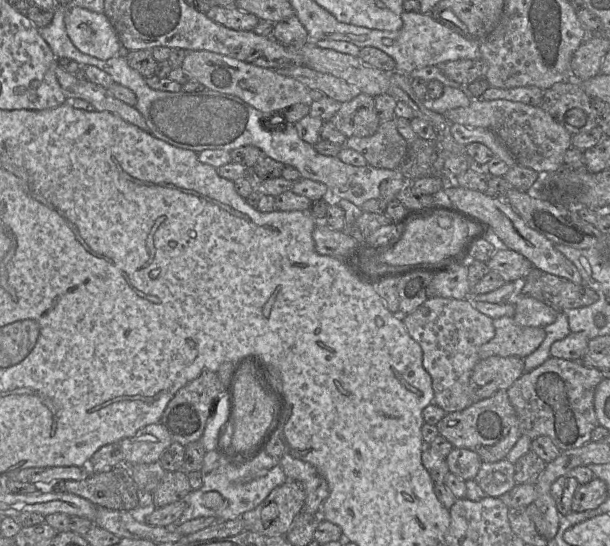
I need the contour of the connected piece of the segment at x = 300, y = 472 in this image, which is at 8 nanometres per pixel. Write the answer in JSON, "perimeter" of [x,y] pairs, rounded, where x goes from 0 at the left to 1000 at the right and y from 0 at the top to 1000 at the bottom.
{"perimeter":[[[472,828],[462,833],[457,850],[464,857],[470,879],[489,881],[495,886],[502,903],[497,938],[525,940],[528,921],[539,905],[536,881],[513,852],[477,835]]]}

